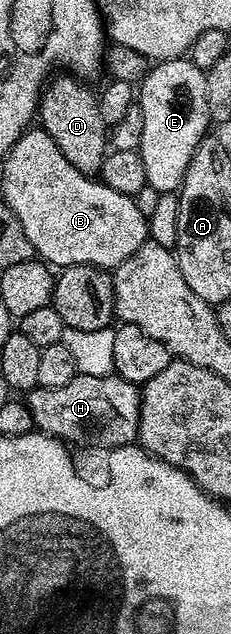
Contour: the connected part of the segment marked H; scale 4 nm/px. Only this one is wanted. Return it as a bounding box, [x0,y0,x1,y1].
[27,373,141,453]

